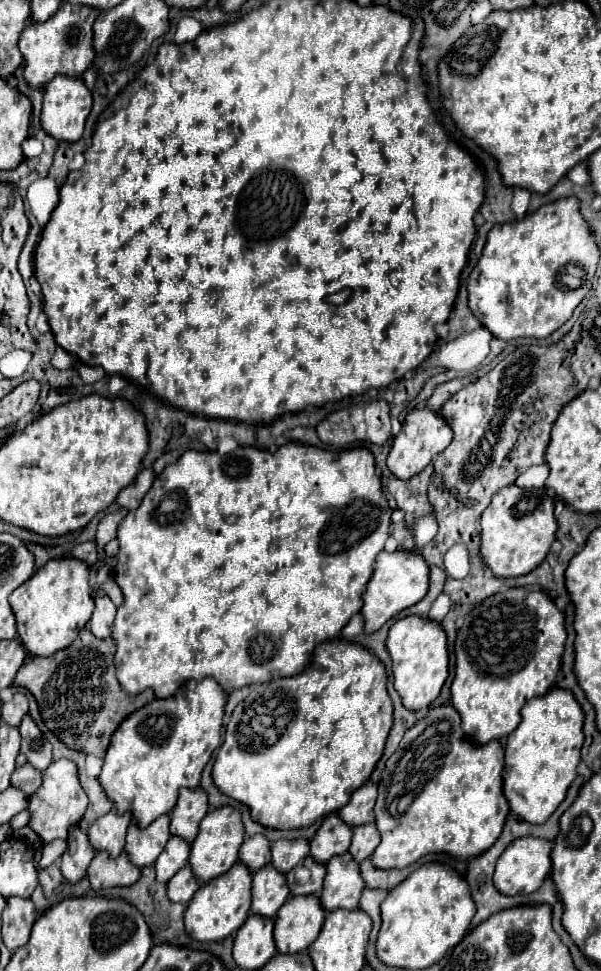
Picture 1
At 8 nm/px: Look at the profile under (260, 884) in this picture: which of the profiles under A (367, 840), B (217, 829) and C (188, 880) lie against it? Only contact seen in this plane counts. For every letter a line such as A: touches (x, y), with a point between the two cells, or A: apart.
A: apart
B: apart
C: apart

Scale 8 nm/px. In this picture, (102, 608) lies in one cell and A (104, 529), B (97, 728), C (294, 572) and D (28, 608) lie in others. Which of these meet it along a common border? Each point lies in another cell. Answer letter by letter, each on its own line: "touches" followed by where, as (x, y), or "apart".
A: apart
B: touches (96, 636)
C: touches (113, 622)
D: touches (93, 609)

